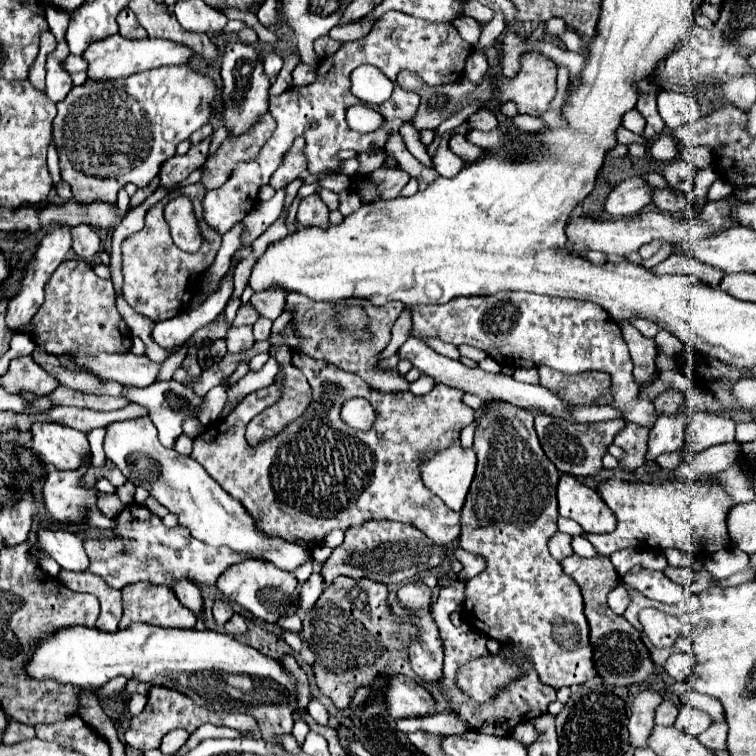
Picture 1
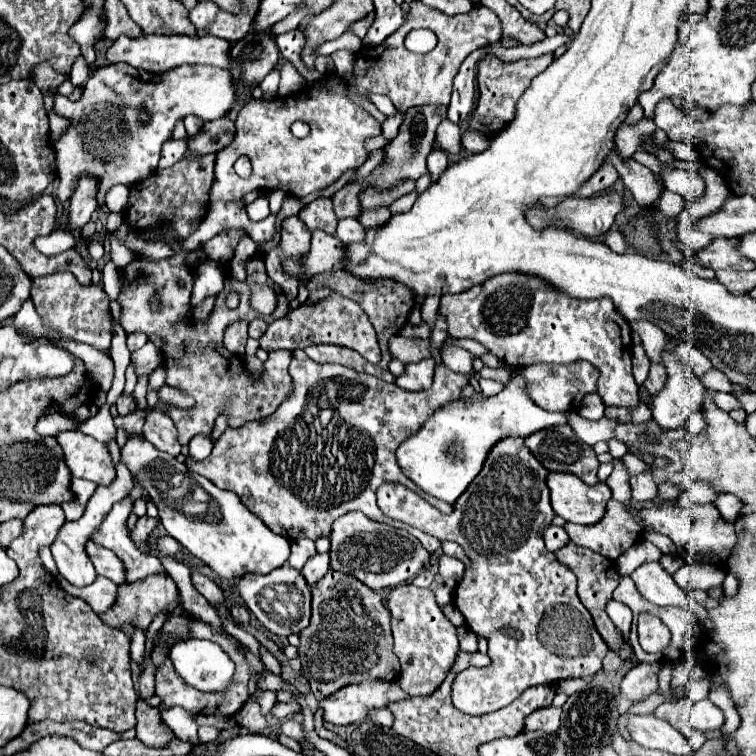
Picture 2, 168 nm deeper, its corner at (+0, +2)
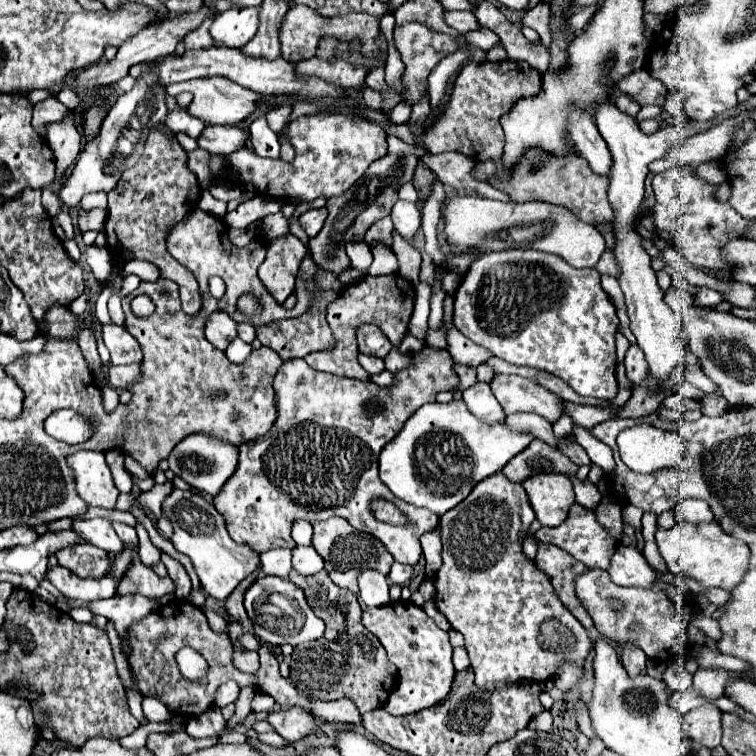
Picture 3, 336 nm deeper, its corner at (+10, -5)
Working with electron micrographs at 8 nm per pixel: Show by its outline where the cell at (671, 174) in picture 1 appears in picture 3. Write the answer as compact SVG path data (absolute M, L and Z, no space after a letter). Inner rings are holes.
M692 165L670 167L654 175L652 189L656 203L652 207L650 217L656 231L670 233L674 247L696 269L726 273L726 265L722 265L722 245L726 245L726 241L738 239L738 233L742 233L742 229L750 225L750 221L738 215L728 203L720 203L714 197L716 185L696 177Z

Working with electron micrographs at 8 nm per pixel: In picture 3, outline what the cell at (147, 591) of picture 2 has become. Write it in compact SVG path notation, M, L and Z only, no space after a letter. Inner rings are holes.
M134 557L128 571L120 579L116 593L118 595L140 593L140 595L156 599L166 593L174 593L174 583L170 581L170 577L158 577L150 567L146 567L140 561L140 557Z

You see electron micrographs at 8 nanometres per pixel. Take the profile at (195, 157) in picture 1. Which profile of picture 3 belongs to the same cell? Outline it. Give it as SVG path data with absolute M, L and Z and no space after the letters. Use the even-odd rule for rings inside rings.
M212 125L202 131L198 137L198 145L208 153L230 155L238 151L238 147L246 145L248 131L238 125Z

